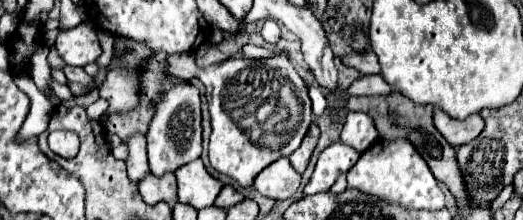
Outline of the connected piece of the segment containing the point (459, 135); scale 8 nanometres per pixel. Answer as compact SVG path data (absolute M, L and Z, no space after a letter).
M436 108L434 126L454 148L458 148L458 146L474 140L484 130L484 120L480 114L472 114L466 120L454 120L446 112Z

